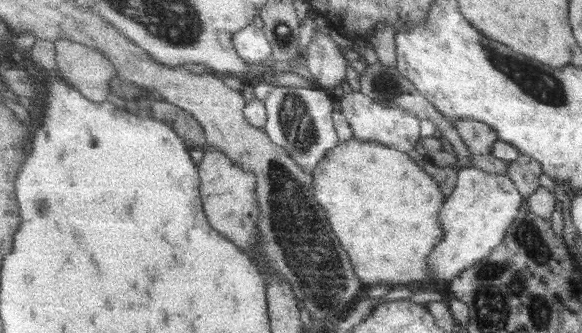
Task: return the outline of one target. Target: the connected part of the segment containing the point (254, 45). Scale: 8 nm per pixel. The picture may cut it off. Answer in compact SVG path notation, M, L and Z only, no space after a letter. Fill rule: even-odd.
M253 23L233 36L233 44L239 55L251 64L262 64L273 57L272 44L269 43L264 29Z

